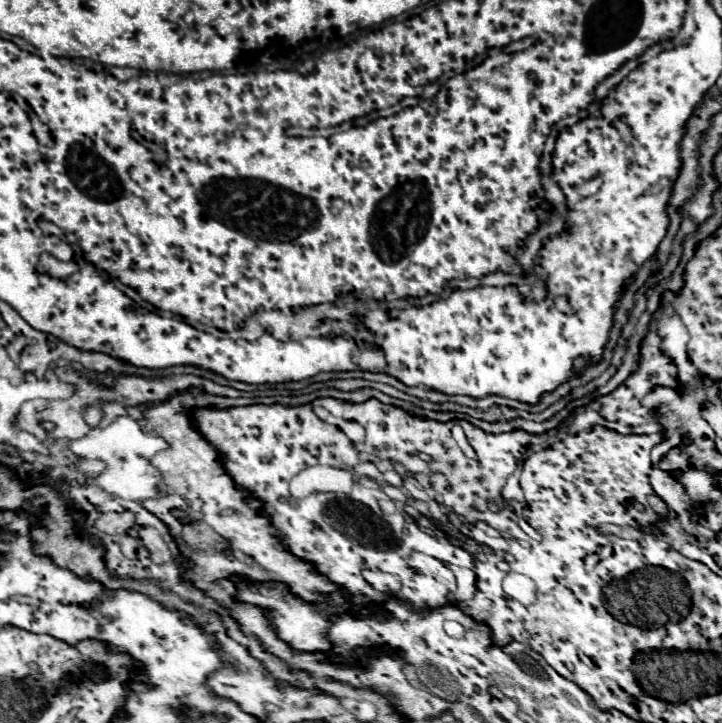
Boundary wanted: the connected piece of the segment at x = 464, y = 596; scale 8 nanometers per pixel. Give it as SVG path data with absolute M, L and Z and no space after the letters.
M455 565L450 566L450 568L457 580L457 590L448 594L448 602L458 604L462 601L471 599L476 593L476 588L474 586L476 579L475 573L470 569Z

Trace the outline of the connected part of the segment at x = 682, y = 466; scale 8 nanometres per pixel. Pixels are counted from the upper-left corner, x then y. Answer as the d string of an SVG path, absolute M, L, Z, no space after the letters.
M684 444L672 448L670 452L666 452L666 456L662 458L660 462L660 468L662 470L668 470L668 472L674 472L674 470L688 470L692 466L690 458L688 458L688 452L684 450Z

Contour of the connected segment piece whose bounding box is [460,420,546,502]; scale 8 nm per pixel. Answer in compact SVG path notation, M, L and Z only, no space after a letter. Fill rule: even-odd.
M460 420L460 426L464 428L464 432L468 436L468 442L474 448L474 452L478 456L478 464L480 464L480 482L476 482L476 488L480 488L480 494L474 496L474 502L484 500L488 496L498 496L500 488L506 484L506 478L516 470L518 464L520 470L522 470L525 459L522 458L522 454L525 454L530 443L539 442L543 445L546 442L546 438L542 438L543 435L531 435L524 430L514 430L514 432L504 432L504 434L488 434L488 432L480 430L478 426L466 422L466 420ZM518 458L520 460L516 464Z

